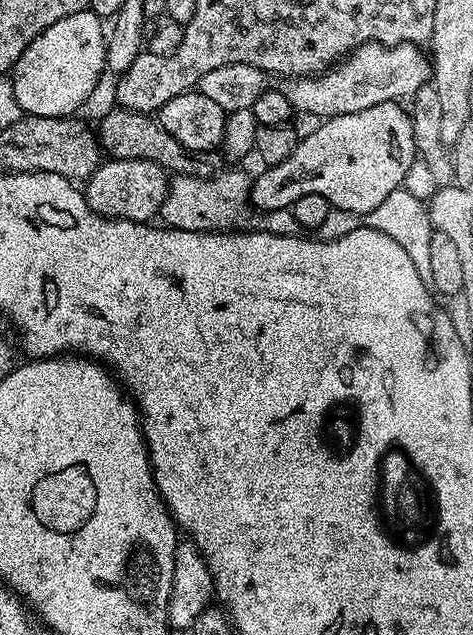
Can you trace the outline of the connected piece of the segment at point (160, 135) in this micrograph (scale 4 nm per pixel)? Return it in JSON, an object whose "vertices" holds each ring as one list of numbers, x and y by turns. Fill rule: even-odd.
{"vertices":[[116,110,117,112,109,112,101,120,101,132,99,128,99,143,106,153,114,160,130,160,131,158,139,158,140,160,150,160,159,166,163,166,165,171,176,175,189,175,200,177,213,177,218,174,221,167,221,160,217,154,213,152,189,152,179,142,175,142,175,138,171,138,171,134,167,134,167,130,163,130,163,126,152,115,143,112,127,112,124,110]]}

